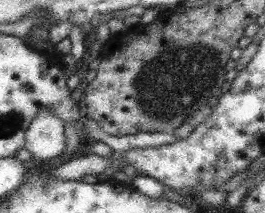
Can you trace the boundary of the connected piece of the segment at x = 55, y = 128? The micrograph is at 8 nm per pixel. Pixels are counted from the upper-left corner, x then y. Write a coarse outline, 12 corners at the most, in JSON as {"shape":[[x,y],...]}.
{"shape":[[49,110],[33,118],[23,148],[34,158],[65,153],[64,121]]}

